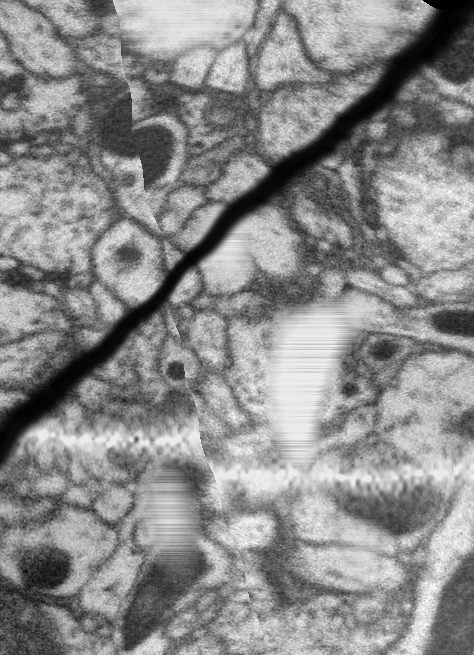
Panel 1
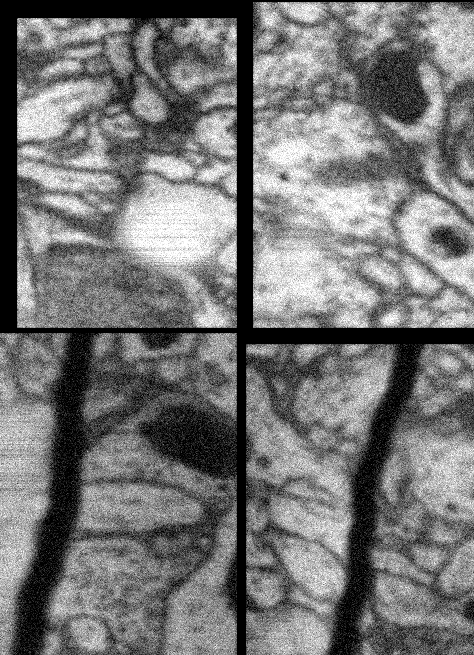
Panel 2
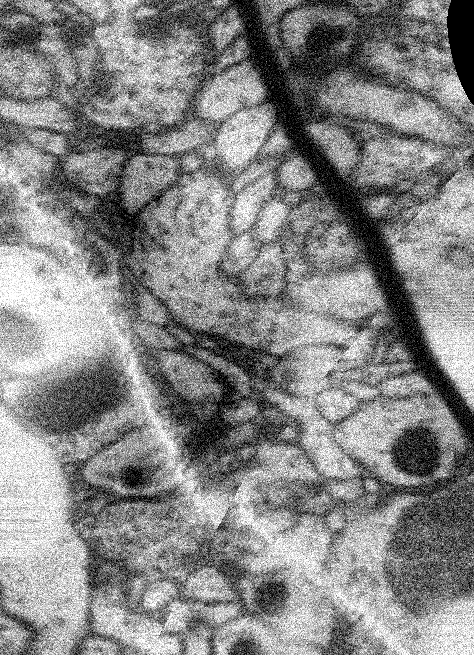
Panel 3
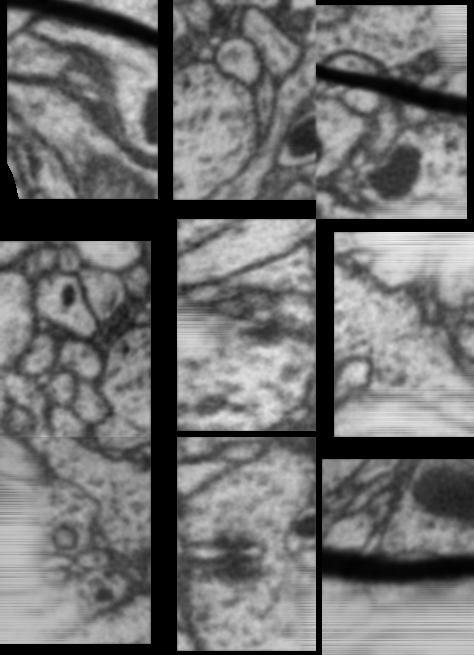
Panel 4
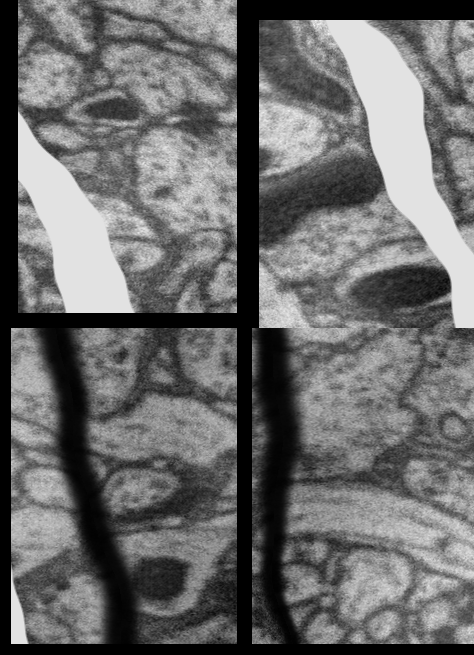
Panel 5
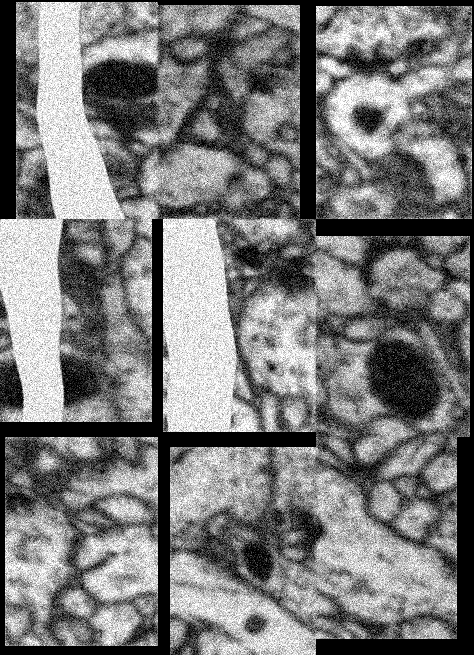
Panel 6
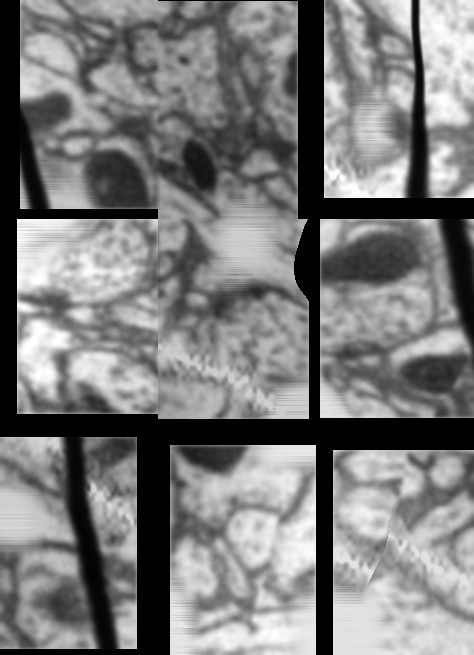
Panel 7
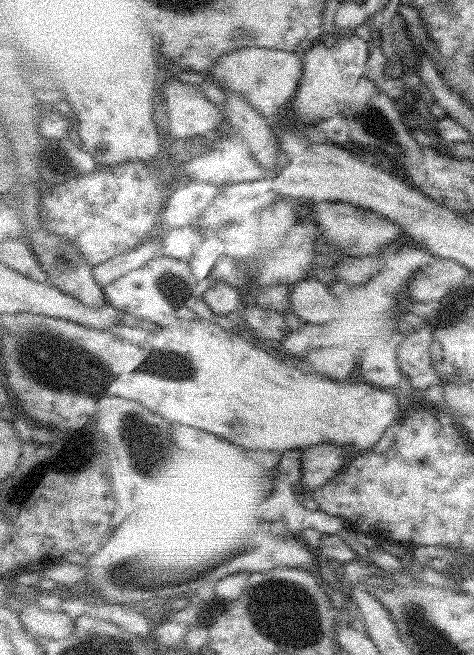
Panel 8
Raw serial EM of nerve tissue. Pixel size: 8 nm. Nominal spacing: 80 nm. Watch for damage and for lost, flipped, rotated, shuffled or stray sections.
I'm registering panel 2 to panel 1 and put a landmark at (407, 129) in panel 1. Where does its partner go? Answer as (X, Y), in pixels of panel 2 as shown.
(420, 396)

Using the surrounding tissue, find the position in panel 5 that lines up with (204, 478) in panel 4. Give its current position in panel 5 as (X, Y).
(204, 55)

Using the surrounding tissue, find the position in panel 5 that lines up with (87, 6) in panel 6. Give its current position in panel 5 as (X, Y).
(356, 220)

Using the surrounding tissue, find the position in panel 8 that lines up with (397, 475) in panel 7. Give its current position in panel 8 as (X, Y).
(223, 229)

